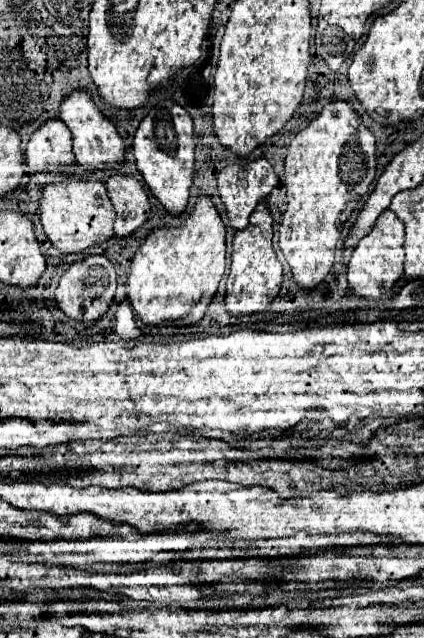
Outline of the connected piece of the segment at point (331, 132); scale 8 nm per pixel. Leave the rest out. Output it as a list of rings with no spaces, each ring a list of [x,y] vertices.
[[[333,100],[295,136],[287,150],[287,212],[279,228],[279,248],[291,266],[297,288],[315,290],[335,264],[335,250],[345,222],[375,182],[375,136],[363,126],[361,116],[351,110],[349,102]]]

